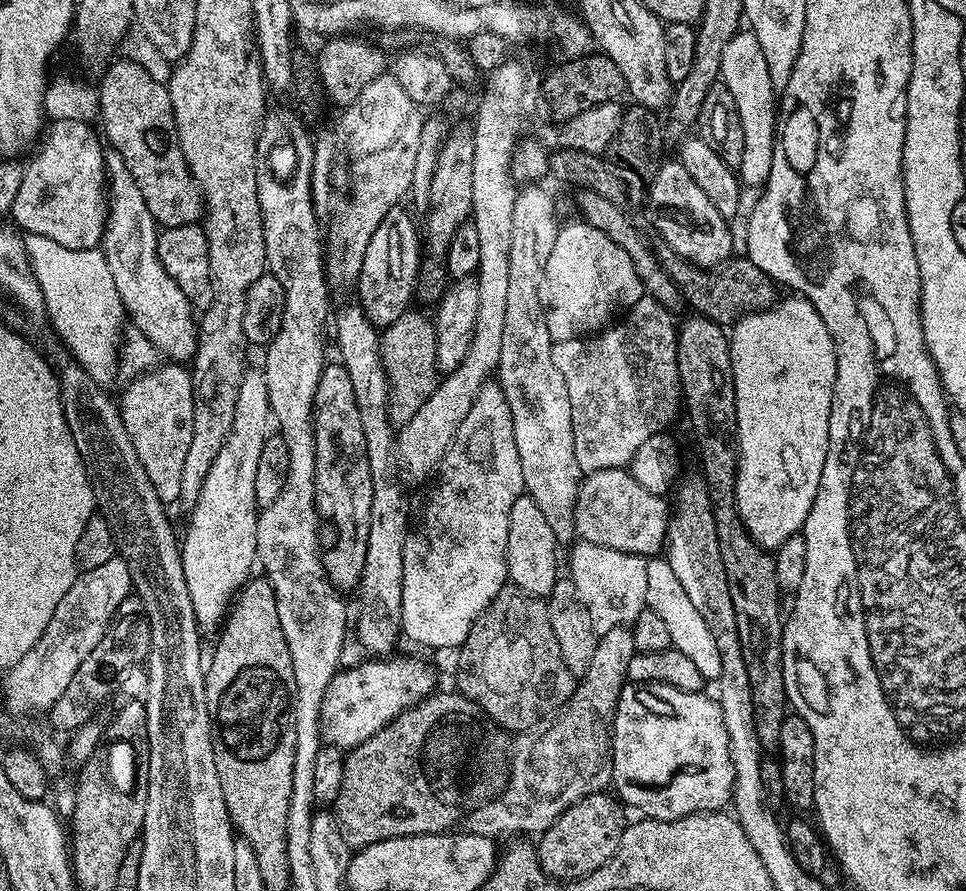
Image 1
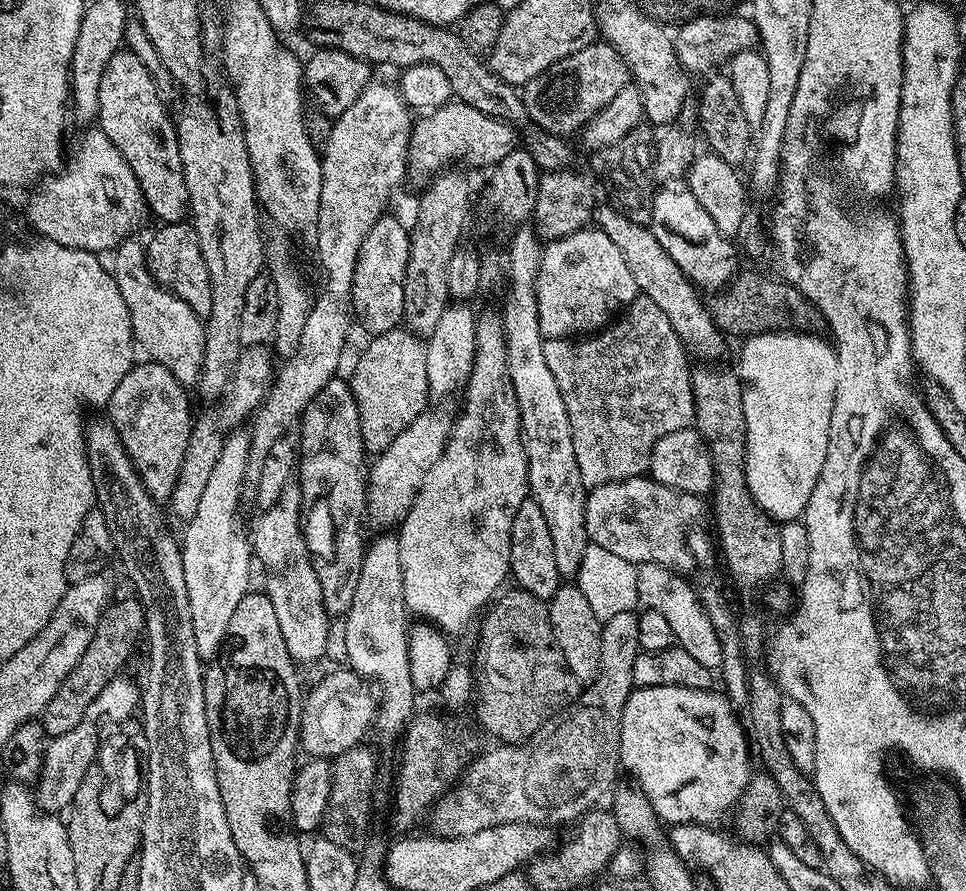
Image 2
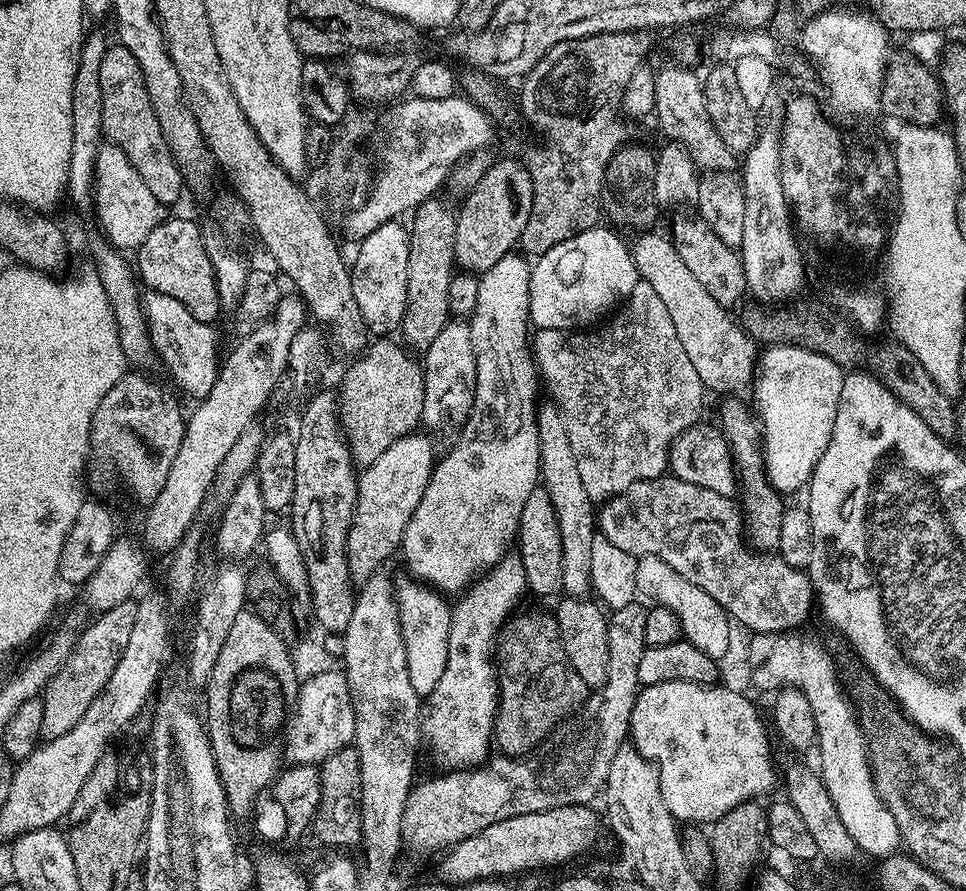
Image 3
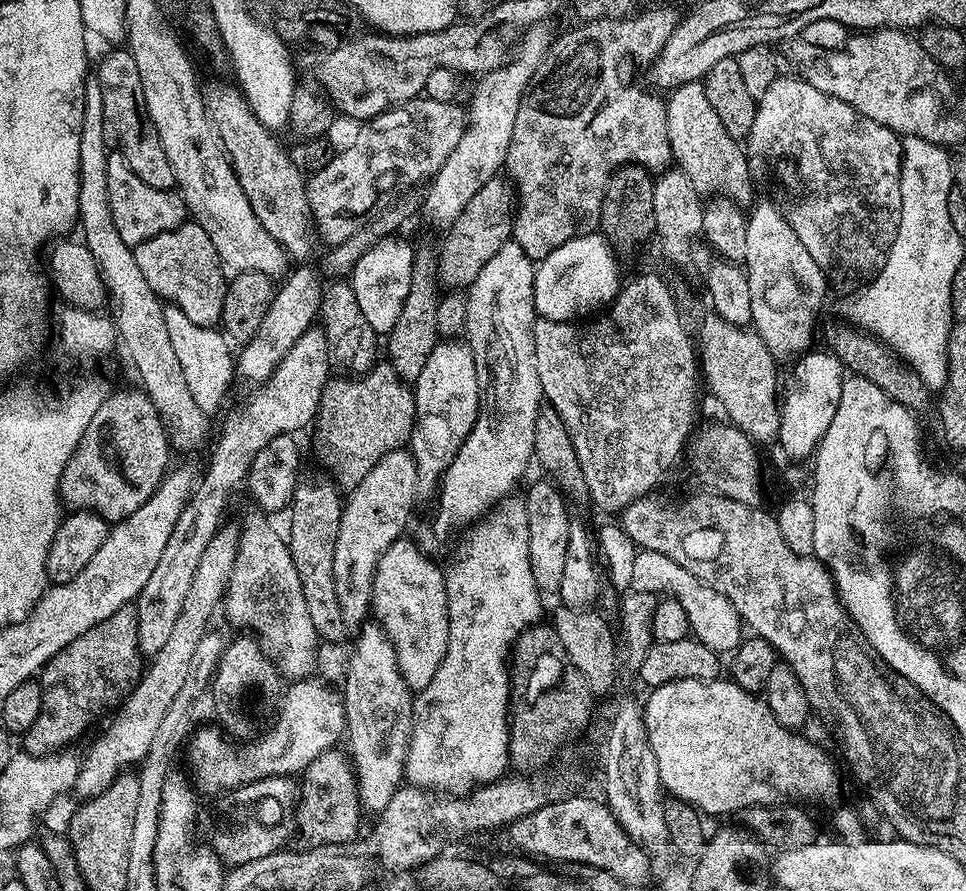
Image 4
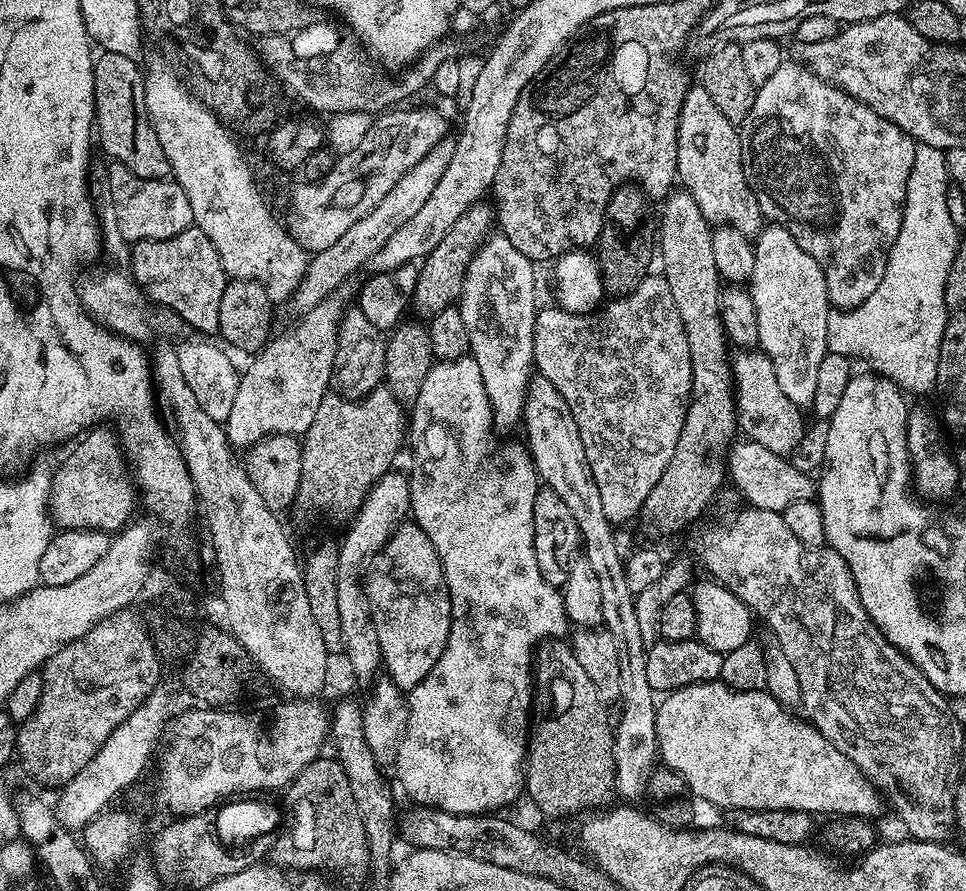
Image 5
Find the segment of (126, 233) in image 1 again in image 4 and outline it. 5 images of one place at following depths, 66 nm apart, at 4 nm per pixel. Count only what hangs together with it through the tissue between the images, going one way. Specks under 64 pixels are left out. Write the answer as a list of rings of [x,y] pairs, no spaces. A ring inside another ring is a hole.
[[[168,306],[164,309],[166,334],[170,334],[170,346],[174,346],[174,355],[182,366],[182,375],[186,378],[186,387],[198,405],[198,410],[205,414],[213,414],[220,408],[228,387],[234,380],[234,352],[231,352],[229,341],[223,331],[206,326],[194,326],[182,310]]]

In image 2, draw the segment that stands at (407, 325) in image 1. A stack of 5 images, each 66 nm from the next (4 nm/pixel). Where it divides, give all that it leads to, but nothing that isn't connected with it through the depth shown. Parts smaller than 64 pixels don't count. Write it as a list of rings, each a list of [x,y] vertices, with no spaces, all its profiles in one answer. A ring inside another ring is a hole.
[[[401,326],[394,330],[386,330],[386,334],[378,334],[367,341],[364,353],[356,360],[356,369],[350,375],[352,397],[356,400],[356,409],[360,419],[360,433],[364,443],[364,451],[368,454],[379,454],[386,451],[390,442],[414,422],[429,407],[428,379],[426,378],[427,343],[421,337]]]

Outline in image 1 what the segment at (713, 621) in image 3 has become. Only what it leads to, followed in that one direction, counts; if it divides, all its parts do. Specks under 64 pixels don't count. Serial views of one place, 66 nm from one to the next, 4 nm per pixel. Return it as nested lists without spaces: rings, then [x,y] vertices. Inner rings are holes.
[[[652,558],[646,566],[646,606],[654,610],[662,618],[662,623],[667,626],[670,633],[672,647],[686,654],[690,661],[698,666],[698,670],[705,678],[712,678],[720,671],[720,663],[715,651],[710,650],[710,641],[706,622],[702,622],[702,614],[690,603],[686,590],[682,590],[682,582],[674,578],[674,570],[670,570],[667,559]]]

